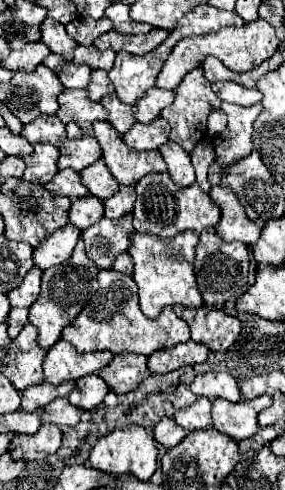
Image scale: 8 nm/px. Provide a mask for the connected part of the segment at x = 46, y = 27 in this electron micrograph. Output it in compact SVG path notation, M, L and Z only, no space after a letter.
M45 18L41 22L41 40L51 48L51 52L63 56L65 60L73 60L73 48L77 42L65 32L65 26L53 18Z

